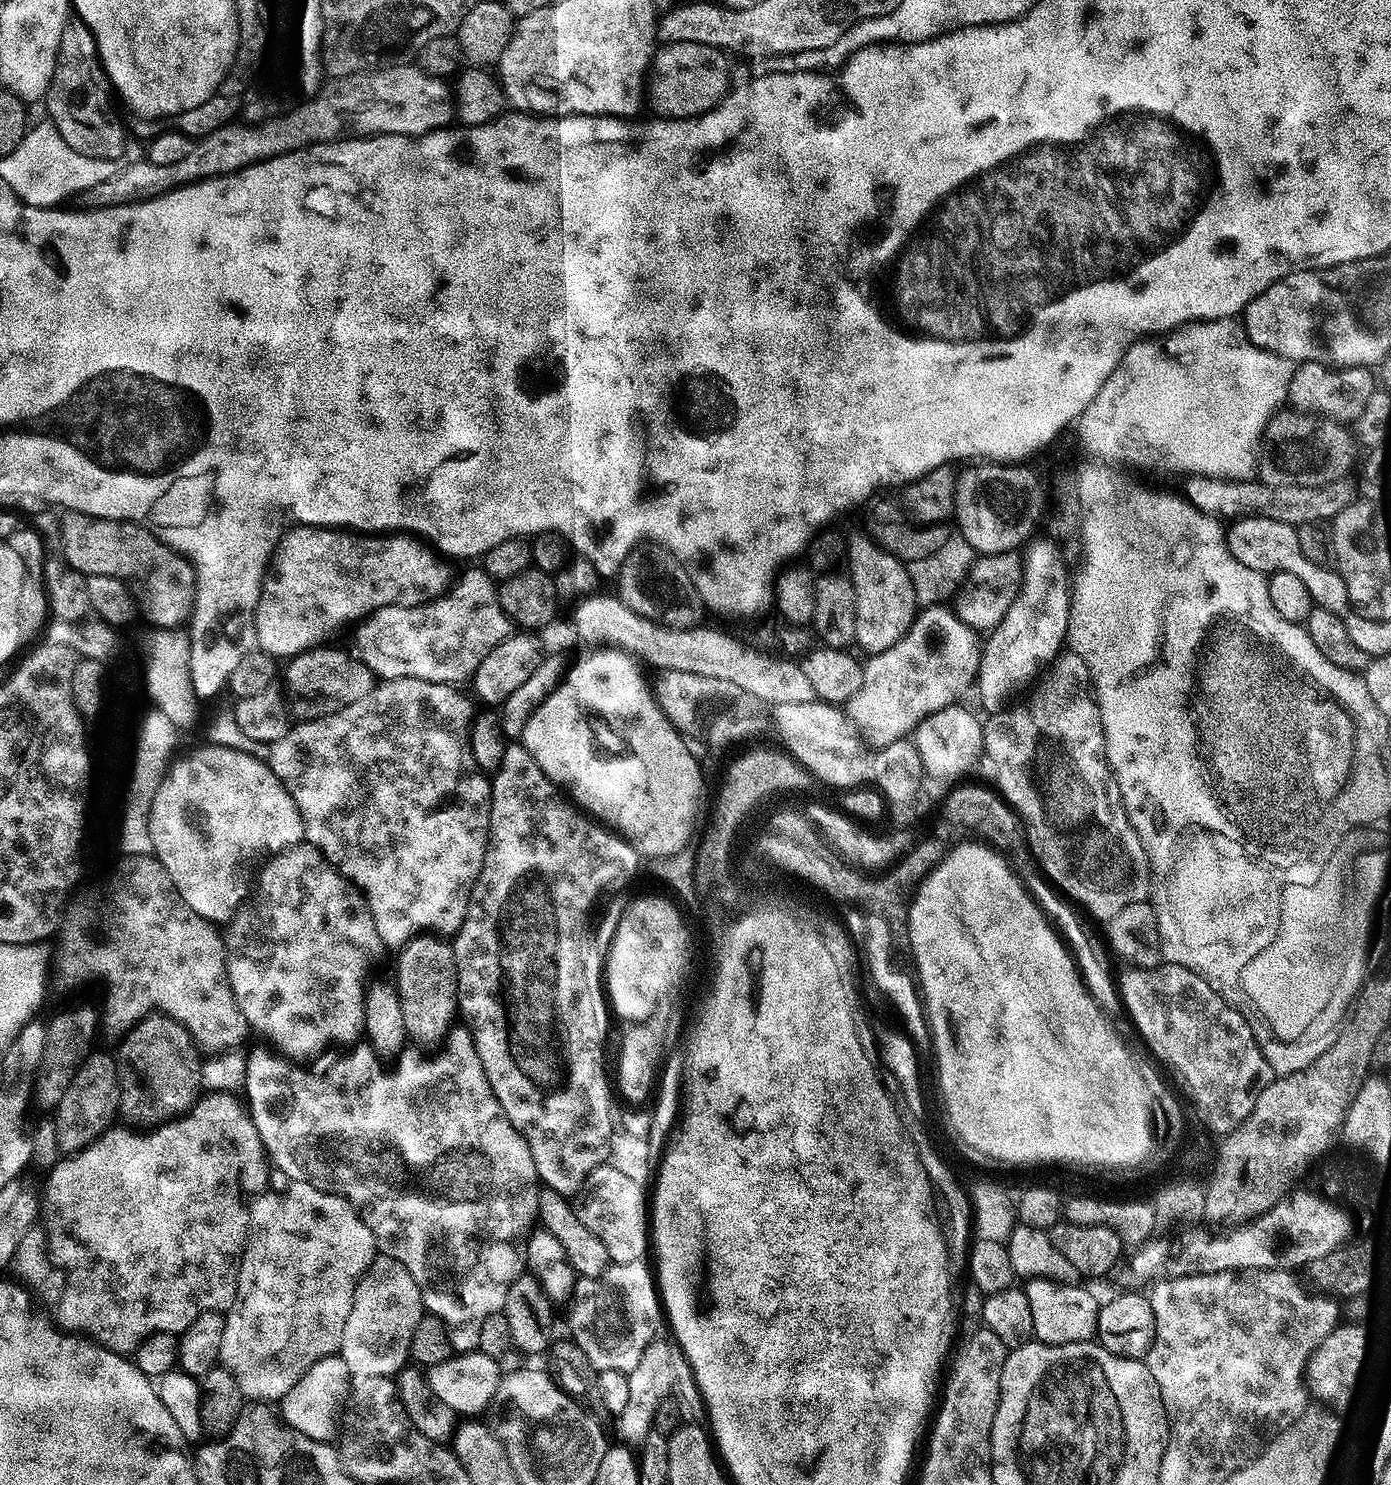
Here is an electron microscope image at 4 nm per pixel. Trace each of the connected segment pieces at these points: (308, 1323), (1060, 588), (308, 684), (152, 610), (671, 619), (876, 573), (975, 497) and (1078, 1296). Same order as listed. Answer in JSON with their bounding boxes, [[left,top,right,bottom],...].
[[220,1182,378,1402],[974,580,1070,713],[287,646,378,717],[60,511,198,629],[618,542,706,630],[846,538,918,654],[950,462,1042,554],[1023,1280,1101,1344]]

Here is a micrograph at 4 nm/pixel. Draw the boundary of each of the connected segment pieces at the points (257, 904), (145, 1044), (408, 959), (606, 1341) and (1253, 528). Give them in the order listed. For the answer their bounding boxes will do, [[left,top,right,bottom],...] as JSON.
[[224,842,386,1062],[118,1014,202,1130],[394,934,458,1044],[568,1260,662,1373],[1226,516,1323,590]]

